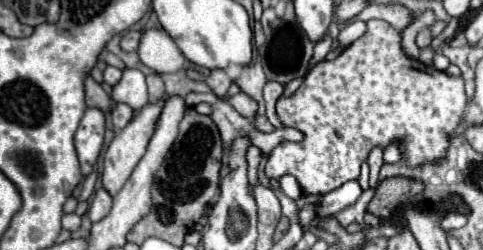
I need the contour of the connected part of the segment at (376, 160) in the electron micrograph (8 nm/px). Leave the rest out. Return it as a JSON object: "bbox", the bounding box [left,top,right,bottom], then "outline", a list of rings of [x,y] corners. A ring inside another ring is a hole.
{"bbox":[368,148,382,184],"outline":[[[374,148],[368,156],[368,164],[370,164],[370,184],[376,182],[378,172],[382,168],[382,148]]]}

